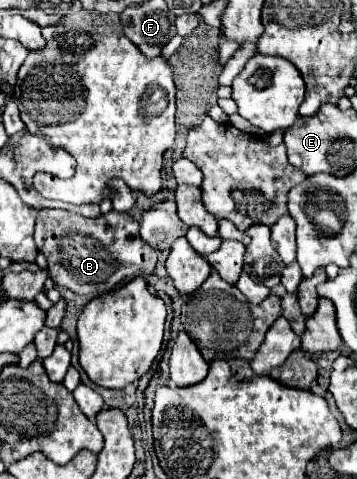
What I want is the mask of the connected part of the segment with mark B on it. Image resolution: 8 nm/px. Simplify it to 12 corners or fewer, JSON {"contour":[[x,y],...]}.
{"contour":[[38,211],[50,279],[98,297],[154,273],[128,213]]}

